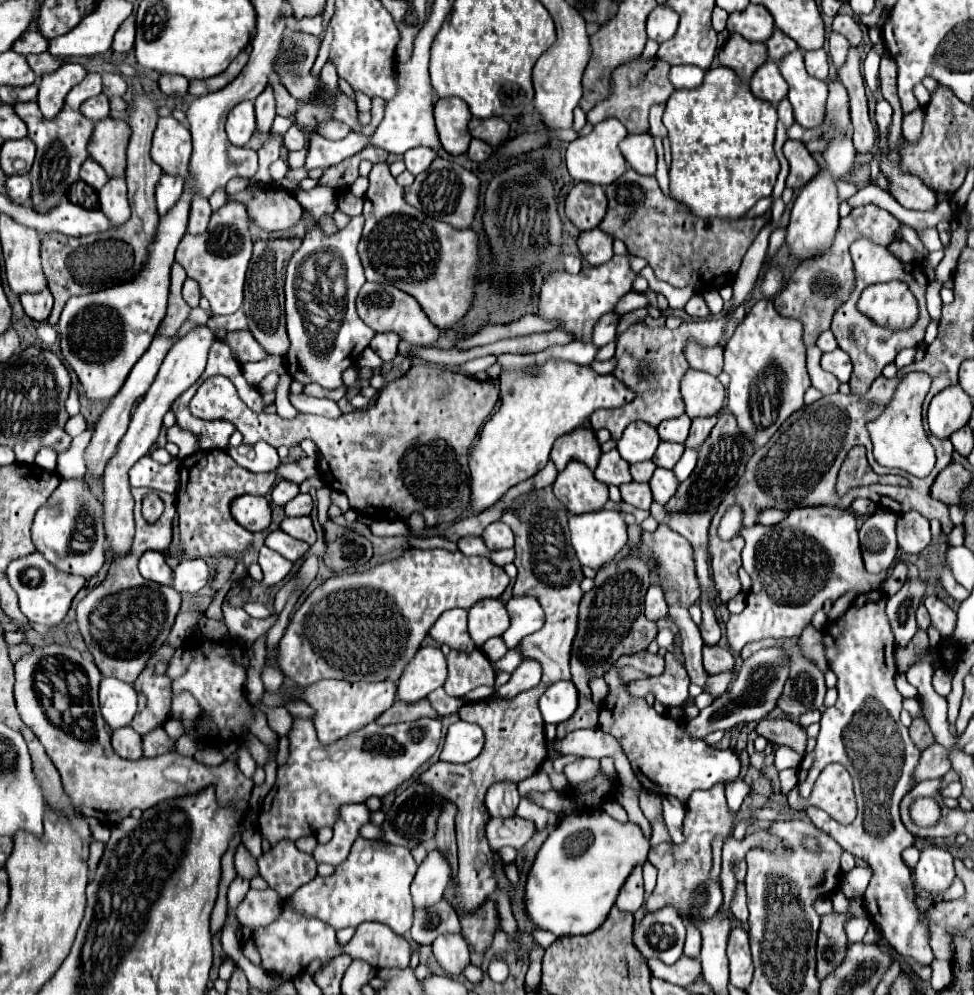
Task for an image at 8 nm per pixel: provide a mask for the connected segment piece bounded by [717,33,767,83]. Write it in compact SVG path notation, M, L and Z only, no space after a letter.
M733 33L717 57L721 65L733 69L741 77L741 81L747 83L751 75L757 71L757 67L765 63L767 47L765 43L751 43L741 35Z

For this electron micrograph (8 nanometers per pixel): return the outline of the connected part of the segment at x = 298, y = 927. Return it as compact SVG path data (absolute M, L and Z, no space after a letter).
M283 909L281 917L269 927L263 927L261 931L257 931L253 939L261 953L261 967L265 971L285 971L291 977L297 977L299 973L303 973L313 959L327 963L333 957L343 955L345 951L345 947L337 943L335 929L331 925L319 919L305 919L303 915L293 913L291 909Z

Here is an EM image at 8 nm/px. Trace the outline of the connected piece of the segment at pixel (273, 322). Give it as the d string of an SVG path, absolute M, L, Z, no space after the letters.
M291 237L291 239L269 239L269 241L257 241L253 249L253 257L249 263L247 271L247 283L245 283L245 303L243 311L249 319L249 331L261 343L261 347L269 355L287 355L289 351L289 337L285 329L285 295L283 295L283 285L285 285L285 267L291 259L291 255L299 249L301 239Z

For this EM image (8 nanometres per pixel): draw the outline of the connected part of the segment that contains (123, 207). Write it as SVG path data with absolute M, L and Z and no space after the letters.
M111 177L103 189L99 189L99 203L109 221L119 227L129 219L127 185L123 177Z

